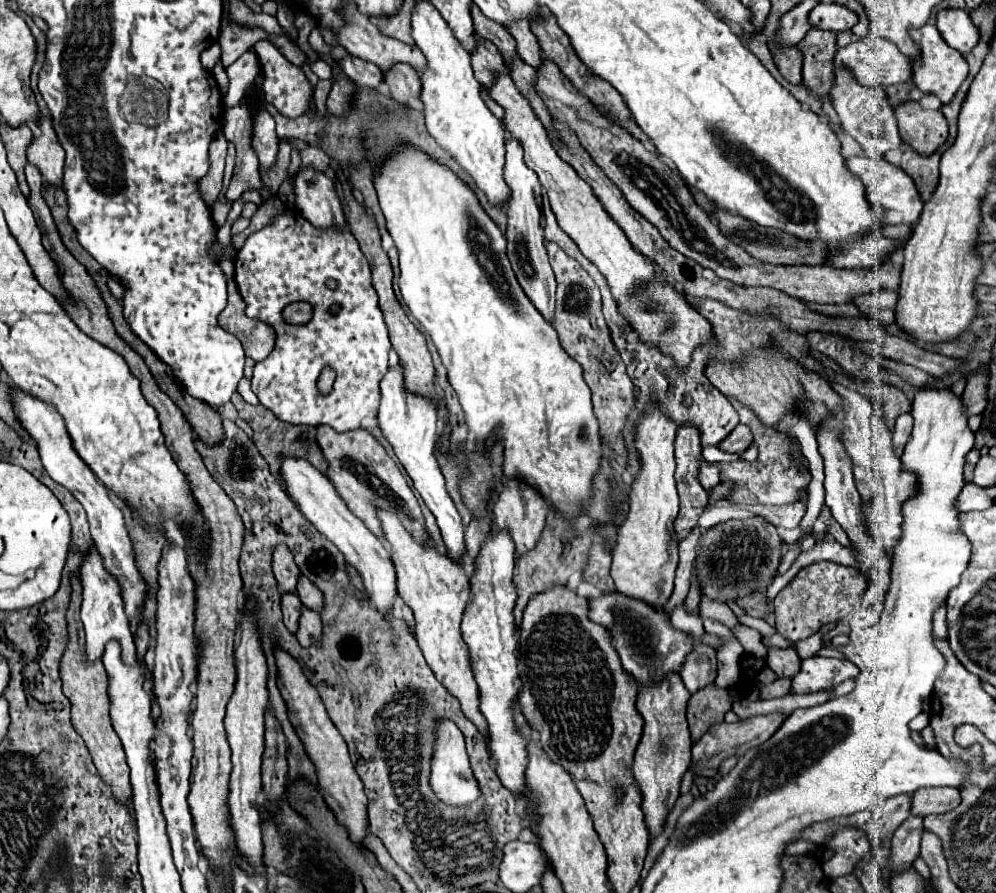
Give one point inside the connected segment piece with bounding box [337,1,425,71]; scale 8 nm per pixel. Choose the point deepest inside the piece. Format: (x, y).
(361, 38)

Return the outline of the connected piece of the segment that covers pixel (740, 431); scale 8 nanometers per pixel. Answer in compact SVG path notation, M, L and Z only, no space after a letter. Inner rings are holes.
M741 425L741 427L735 427L735 431L731 431L731 435L723 439L723 443L719 443L719 449L725 453L741 453L751 445L751 441L753 441L753 435L749 427Z

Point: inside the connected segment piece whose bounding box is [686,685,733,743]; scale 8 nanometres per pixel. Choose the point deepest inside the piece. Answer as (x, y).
(706, 707)

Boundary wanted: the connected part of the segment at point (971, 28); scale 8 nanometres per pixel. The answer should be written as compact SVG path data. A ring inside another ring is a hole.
M941 9L937 13L937 29L949 47L961 55L969 53L979 43L979 31L965 9Z

